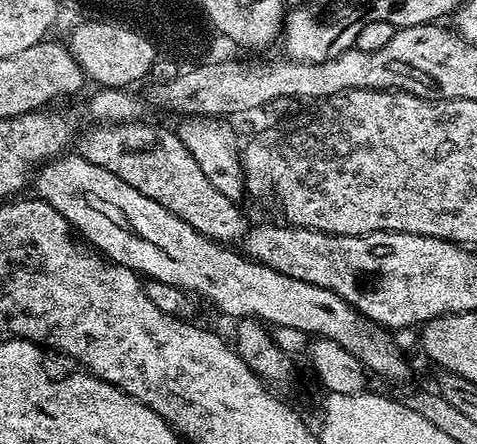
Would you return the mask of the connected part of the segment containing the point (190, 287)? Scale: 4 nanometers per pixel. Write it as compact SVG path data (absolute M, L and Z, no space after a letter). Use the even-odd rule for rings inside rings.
M66 152L46 162L35 175L35 186L36 182L36 197L51 204L110 263L126 266L146 279L177 286L197 298L206 298L233 320L255 318L270 327L297 328L308 336L337 341L347 352L359 357L366 371L374 370L383 378L401 382L408 376L409 366L393 343L394 335L369 318L361 317L347 300L327 288L283 276L283 272L275 272L275 268L267 268L244 253L236 254L228 245L203 236L191 224L179 220L175 212L167 212L163 204L155 204L151 196L143 196L139 188L131 188L127 180L119 180L115 172L91 164L80 153Z

